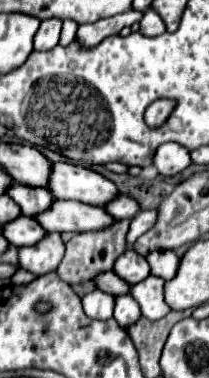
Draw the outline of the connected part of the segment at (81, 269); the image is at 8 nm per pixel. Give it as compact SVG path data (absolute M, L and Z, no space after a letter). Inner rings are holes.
M124 218L124 220L116 220L114 224L110 224L102 230L96 230L96 232L74 234L72 240L66 244L66 254L60 262L60 266L56 268L56 274L68 284L80 284L80 282L92 280L98 272L112 270L116 256L120 256L120 252L124 252L124 248L126 248L124 236L128 232L128 226L130 226L130 218ZM80 236L82 236L82 240L80 240Z

